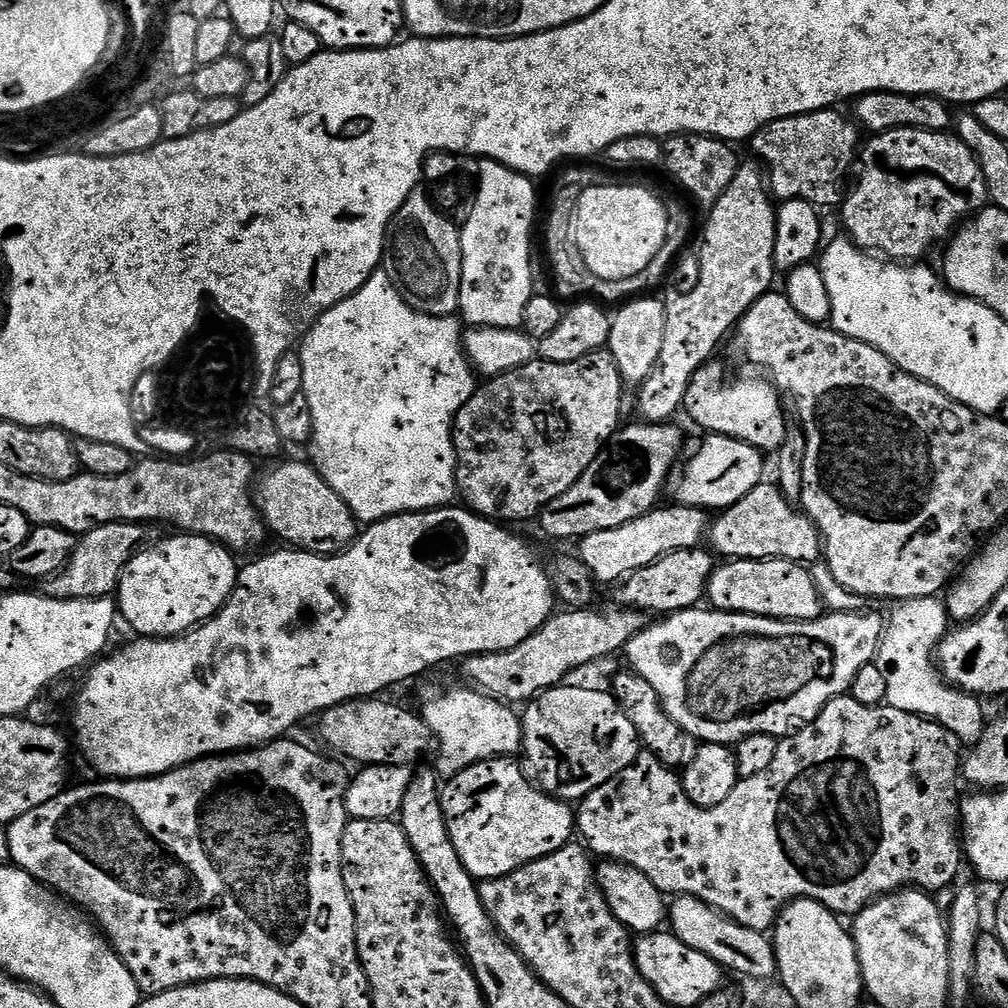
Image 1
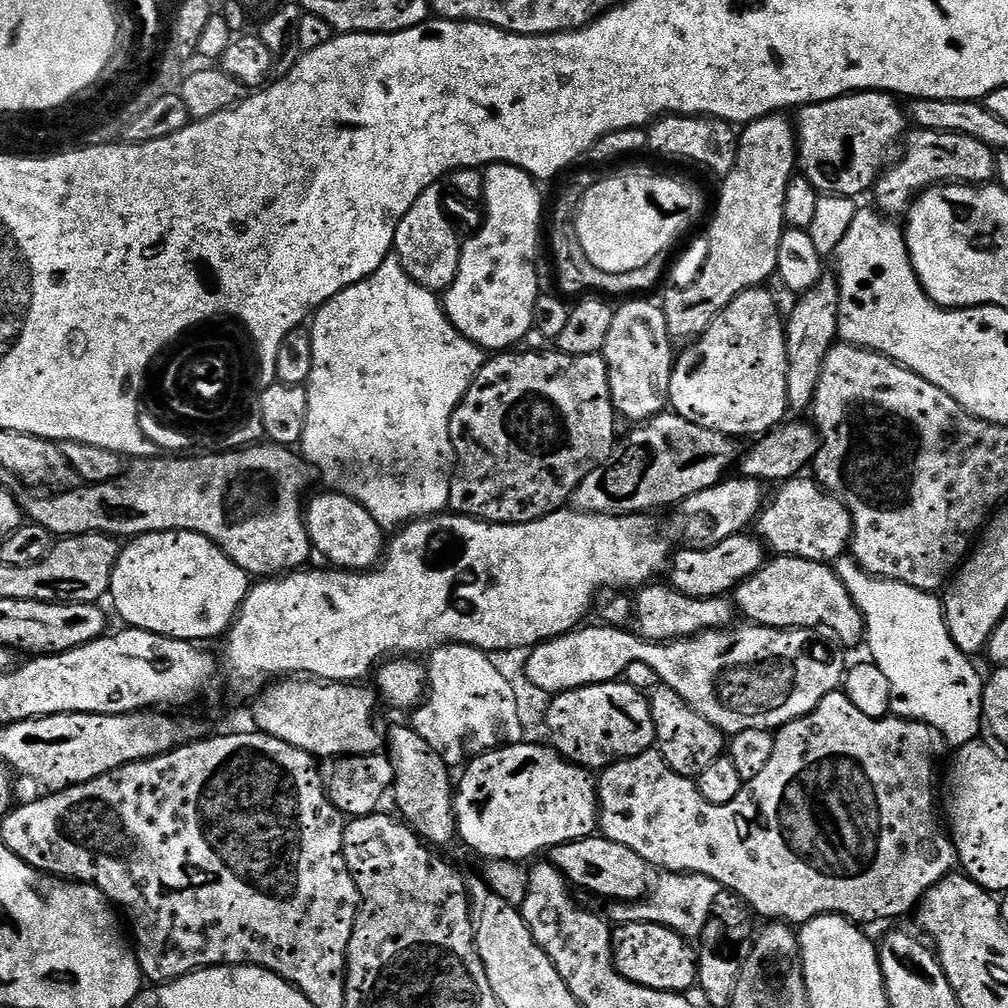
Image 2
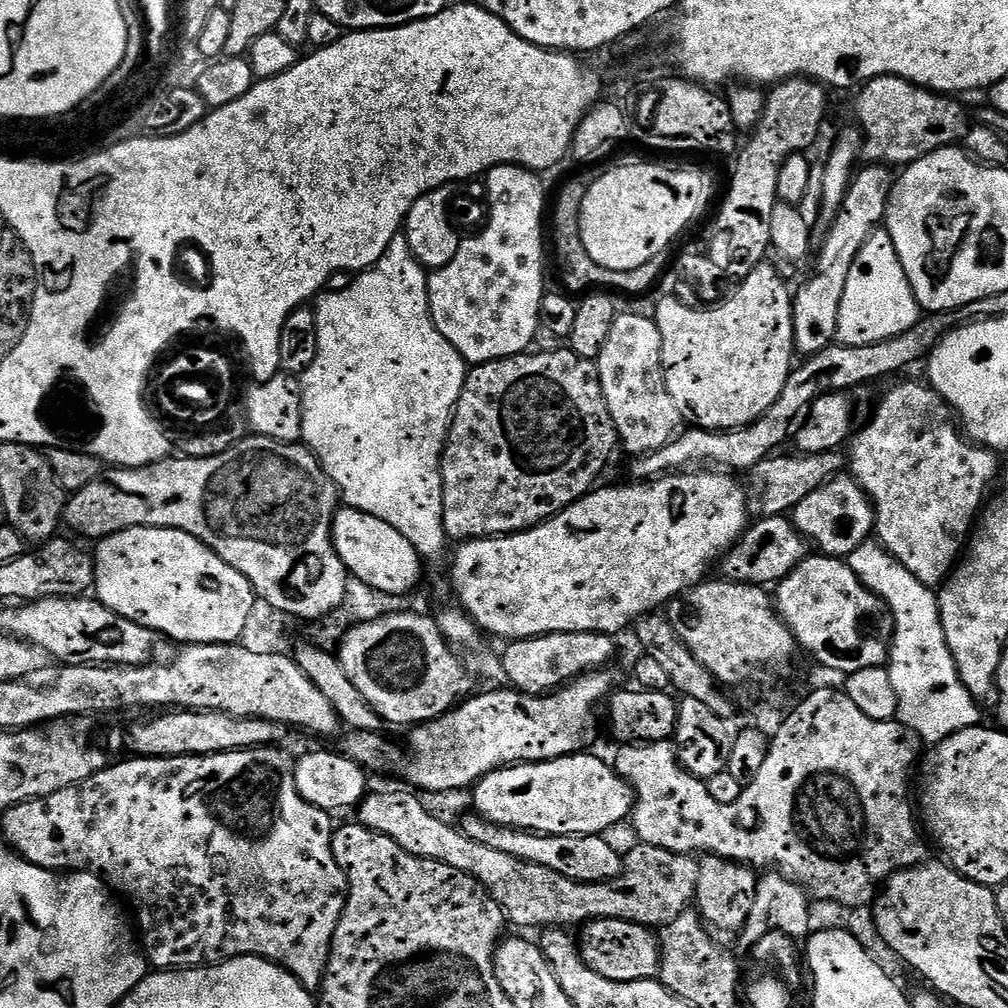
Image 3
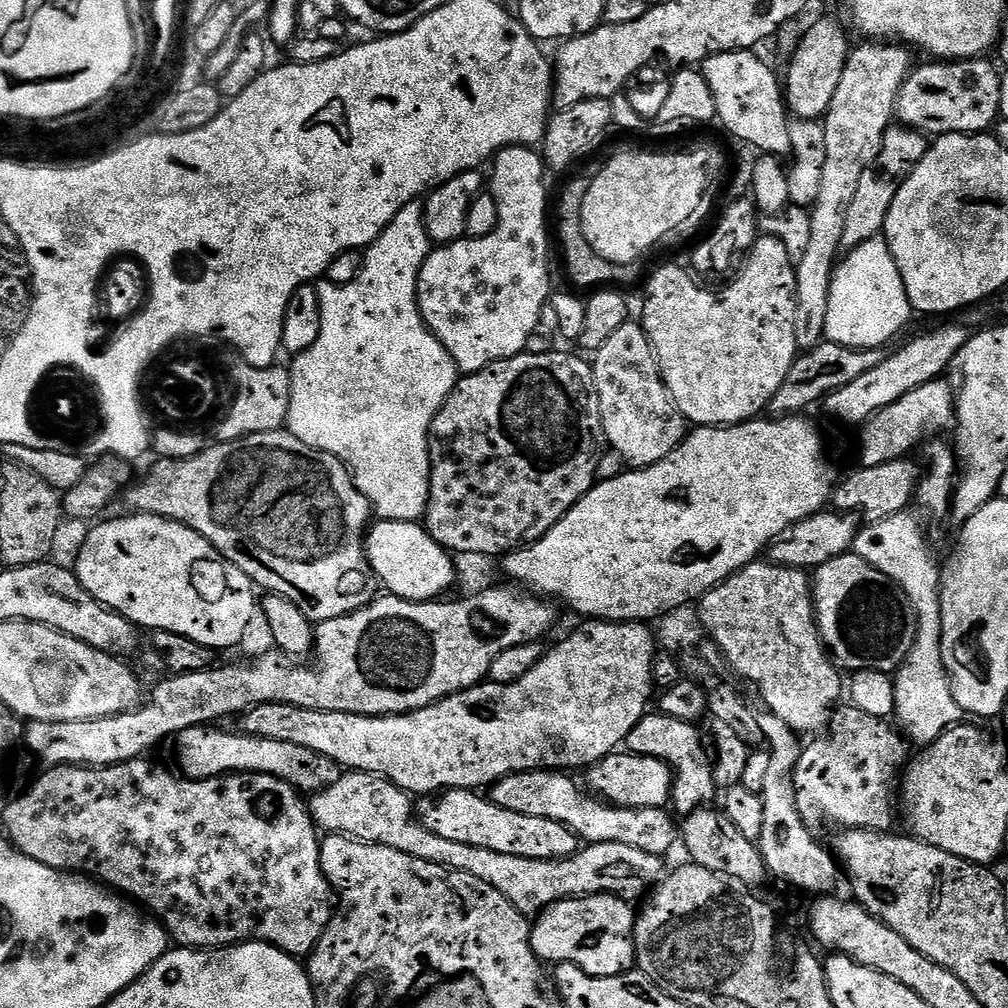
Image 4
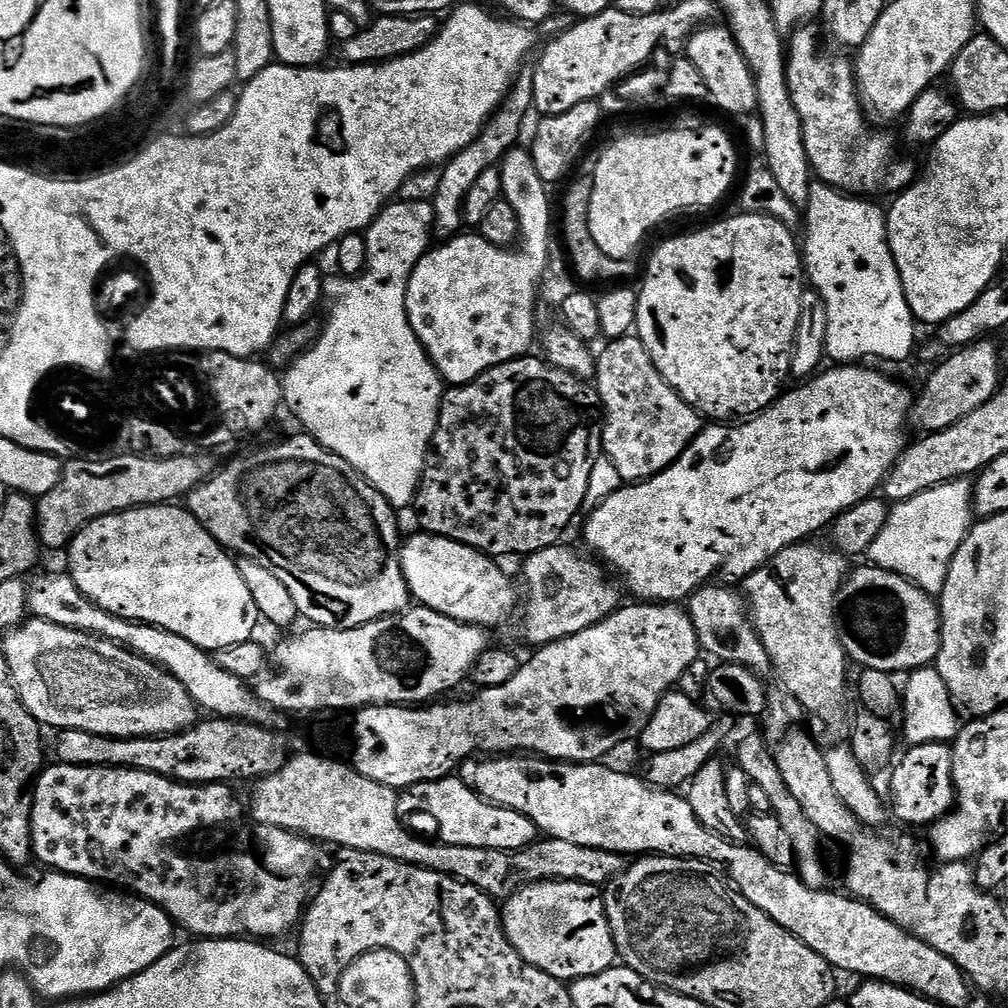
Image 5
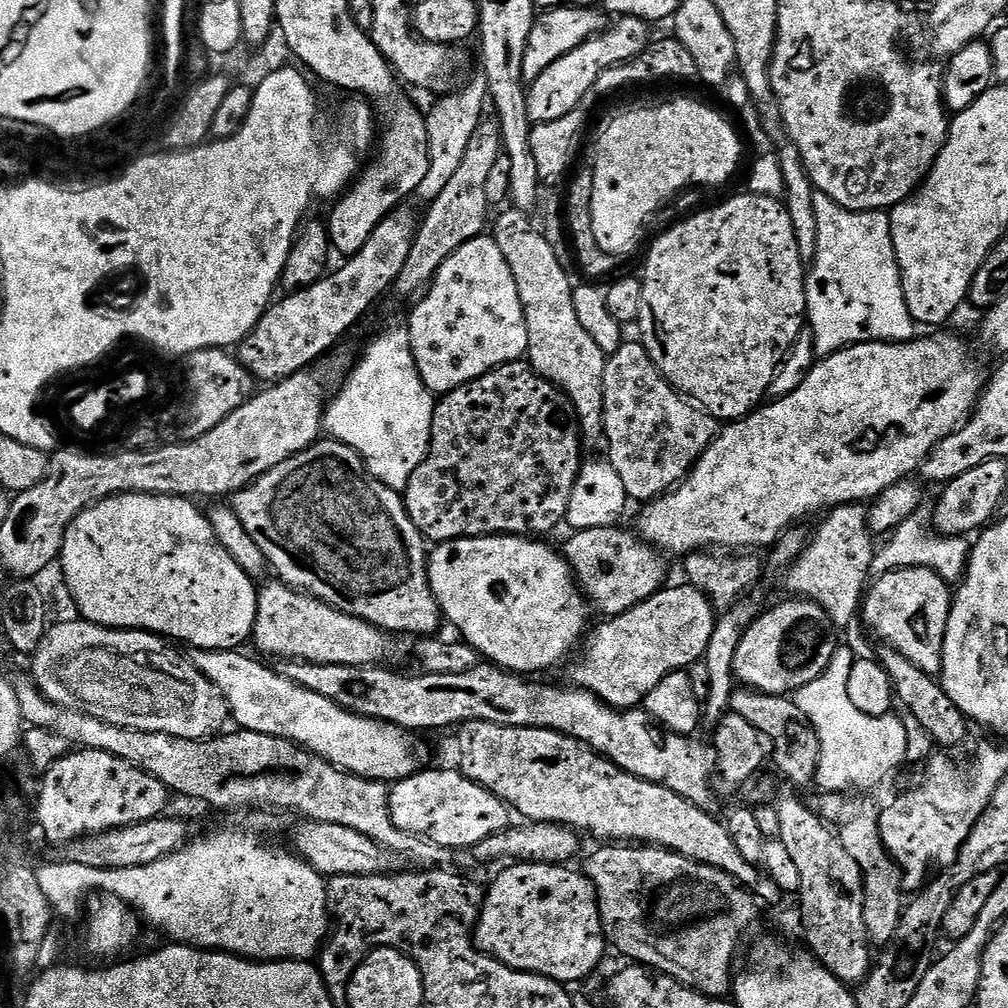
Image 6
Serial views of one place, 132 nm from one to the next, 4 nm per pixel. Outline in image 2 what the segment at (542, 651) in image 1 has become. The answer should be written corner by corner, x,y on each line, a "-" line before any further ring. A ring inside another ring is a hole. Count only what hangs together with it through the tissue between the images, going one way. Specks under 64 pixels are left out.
649,582
634,596
634,631
641,640
667,642
686,640
698,633
714,628
726,628
733,623
734,604
723,596
714,598
690,598
676,591
667,583

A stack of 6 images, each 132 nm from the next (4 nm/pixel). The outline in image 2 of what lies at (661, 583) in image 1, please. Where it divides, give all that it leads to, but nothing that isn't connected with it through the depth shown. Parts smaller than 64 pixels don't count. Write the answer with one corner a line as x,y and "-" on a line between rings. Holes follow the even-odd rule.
739,532
717,544
707,546
684,546
680,553
673,555
670,560
670,573
672,572
671,587
686,594
690,598
727,597
741,584
763,568
766,563
766,545
759,535

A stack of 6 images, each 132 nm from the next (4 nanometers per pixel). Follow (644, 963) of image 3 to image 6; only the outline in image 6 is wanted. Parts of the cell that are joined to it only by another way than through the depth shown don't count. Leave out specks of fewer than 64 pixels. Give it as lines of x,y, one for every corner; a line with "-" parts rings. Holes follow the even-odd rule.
516,862
505,872
496,876
496,881
484,892
484,902
480,905
480,919
476,921
474,929
474,943
481,952
488,953
496,960
502,961
507,968
517,968
523,972
536,972
540,976
548,976
552,980
558,980
565,986
572,986
575,980
584,980
600,964
606,949
606,937
604,934
604,923
600,921
600,902
596,898
596,887
588,881
583,871
572,869
572,866
563,864
533,864
531,862

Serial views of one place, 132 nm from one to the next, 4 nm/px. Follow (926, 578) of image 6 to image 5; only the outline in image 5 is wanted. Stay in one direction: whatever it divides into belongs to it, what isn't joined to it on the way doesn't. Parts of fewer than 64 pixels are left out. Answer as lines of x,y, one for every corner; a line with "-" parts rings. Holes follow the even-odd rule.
867,566
849,571
848,579
840,588
840,593
836,599
836,625
840,635
840,644
844,647
844,652
848,655
849,661
853,665
860,664
861,669
869,668
870,670
882,670
893,674
907,674
915,672
918,668
927,668
935,661
937,654
940,653
940,605
930,594
926,594
918,585
912,584
904,576
894,574
890,570
882,570
875,566

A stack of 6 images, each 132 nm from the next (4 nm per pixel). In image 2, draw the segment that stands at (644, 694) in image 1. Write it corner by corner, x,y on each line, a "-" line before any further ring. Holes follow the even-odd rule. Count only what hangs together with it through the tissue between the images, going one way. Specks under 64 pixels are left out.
657,683
656,689
648,696
648,705
654,718
656,731
655,747
660,757
674,770
674,774
695,778
707,770
713,762
718,762
720,756
726,752
726,736
714,726
714,722
706,722
702,714
698,714
674,690
666,685

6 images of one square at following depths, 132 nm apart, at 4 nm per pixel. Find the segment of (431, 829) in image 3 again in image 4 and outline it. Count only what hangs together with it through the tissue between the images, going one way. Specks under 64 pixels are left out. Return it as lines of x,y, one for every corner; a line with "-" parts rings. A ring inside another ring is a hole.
345,771
329,788
315,793
310,800
310,811
317,829
328,834
351,836
353,840
365,844
381,844
394,850
402,850
402,854
410,854
419,860
441,864
453,872
474,874
474,878
482,878
486,886
494,886
502,898
506,898
514,907
529,918
535,917
551,904
560,900
572,900
576,896
597,896
605,892
607,896
620,896
629,902
639,901
660,883
665,875
665,861
654,854
646,854
641,848
631,848
625,844
588,844
579,852
567,856
565,860
539,860
538,858
514,858
514,854
498,854
498,850
482,850
482,846
466,846
462,842
450,842
450,838
438,838
412,813
413,797
394,786
380,776
372,776
369,772

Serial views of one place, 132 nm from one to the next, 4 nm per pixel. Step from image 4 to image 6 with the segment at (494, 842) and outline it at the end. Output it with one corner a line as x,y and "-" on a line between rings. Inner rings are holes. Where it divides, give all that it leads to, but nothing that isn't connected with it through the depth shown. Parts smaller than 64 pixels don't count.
436,768
433,772
428,771
415,772
410,778
395,781
389,787
390,818
394,818
394,826
398,826
398,830
408,832
411,836
427,838
431,843
443,848
470,850
475,844
482,842
482,838
490,838
490,834
498,834
510,827
510,809
493,792
478,786
472,780
467,780
458,770
452,769
451,772
448,768

